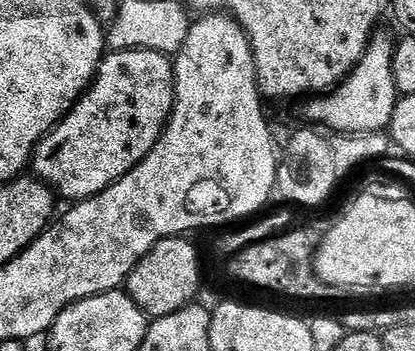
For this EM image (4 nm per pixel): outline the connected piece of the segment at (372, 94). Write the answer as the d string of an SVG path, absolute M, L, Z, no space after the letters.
M384 31L374 33L363 59L355 66L352 73L336 89L324 95L314 96L310 100L313 102L305 109L306 115L314 121L310 122L326 130L334 129L332 132L337 135L388 130L391 109L388 104L385 106L385 97L396 98L398 96L393 74L394 48L394 38L389 38Z

